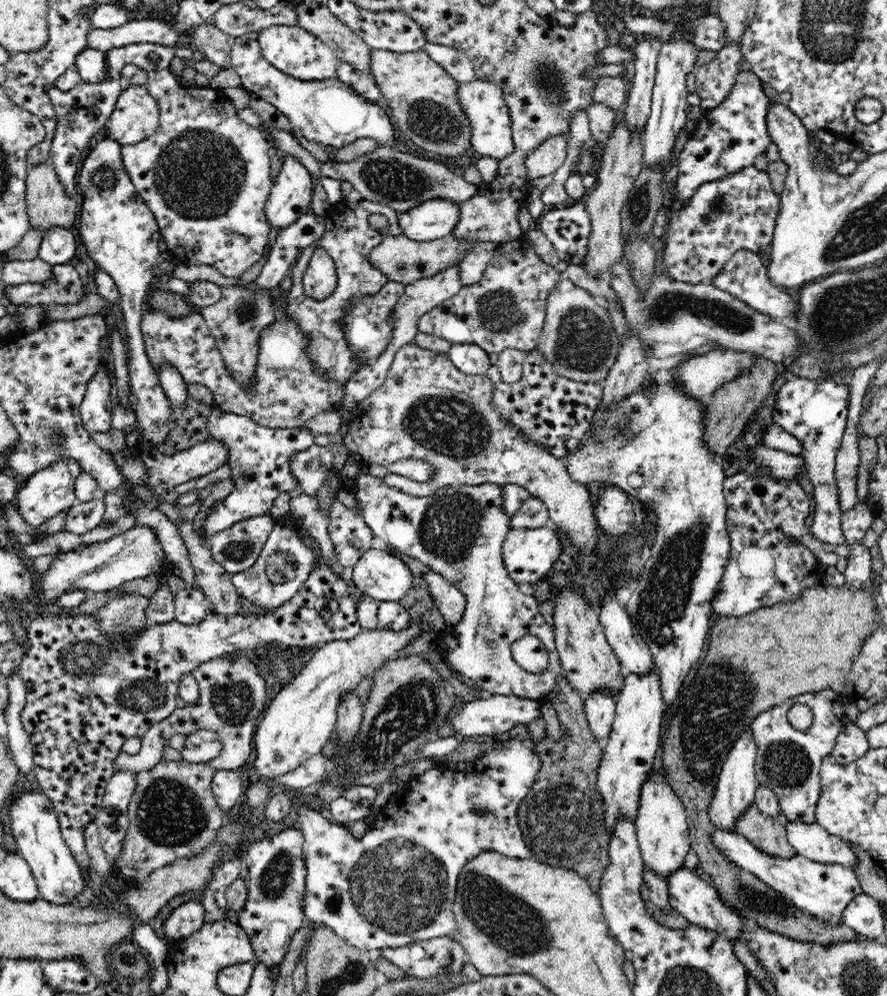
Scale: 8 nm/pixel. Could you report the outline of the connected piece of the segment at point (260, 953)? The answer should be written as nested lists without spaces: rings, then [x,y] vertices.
[[[290,827],[272,838],[264,838],[251,844],[243,856],[244,864],[248,867],[248,898],[244,909],[239,913],[237,923],[250,937],[256,955],[256,960],[252,960],[254,964],[260,961],[266,968],[278,965],[288,950],[292,935],[302,926],[302,921],[306,917],[304,900],[307,868],[303,857],[304,842],[302,832]]]

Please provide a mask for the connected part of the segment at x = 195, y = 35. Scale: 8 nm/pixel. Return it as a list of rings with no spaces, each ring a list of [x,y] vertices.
[[[212,20],[204,21],[196,25],[190,32],[197,50],[199,50],[206,59],[217,64],[222,69],[230,69],[231,62],[229,52],[235,37],[222,32]]]

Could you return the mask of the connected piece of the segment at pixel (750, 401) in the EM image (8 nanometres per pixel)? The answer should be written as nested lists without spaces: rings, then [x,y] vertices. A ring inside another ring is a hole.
[[[757,356],[757,360],[744,370],[742,376],[720,386],[705,401],[703,442],[718,461],[721,461],[722,454],[725,454],[726,450],[730,448],[730,444],[741,435],[749,416],[756,408],[761,406],[765,396],[770,392],[776,378],[777,364],[764,357]]]

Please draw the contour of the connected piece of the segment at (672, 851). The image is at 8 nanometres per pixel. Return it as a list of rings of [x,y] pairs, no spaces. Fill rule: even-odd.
[[[661,769],[651,773],[641,792],[639,812],[634,825],[644,864],[654,874],[667,881],[672,872],[684,867],[684,858],[691,849],[688,818],[682,801],[668,783],[666,771]]]

